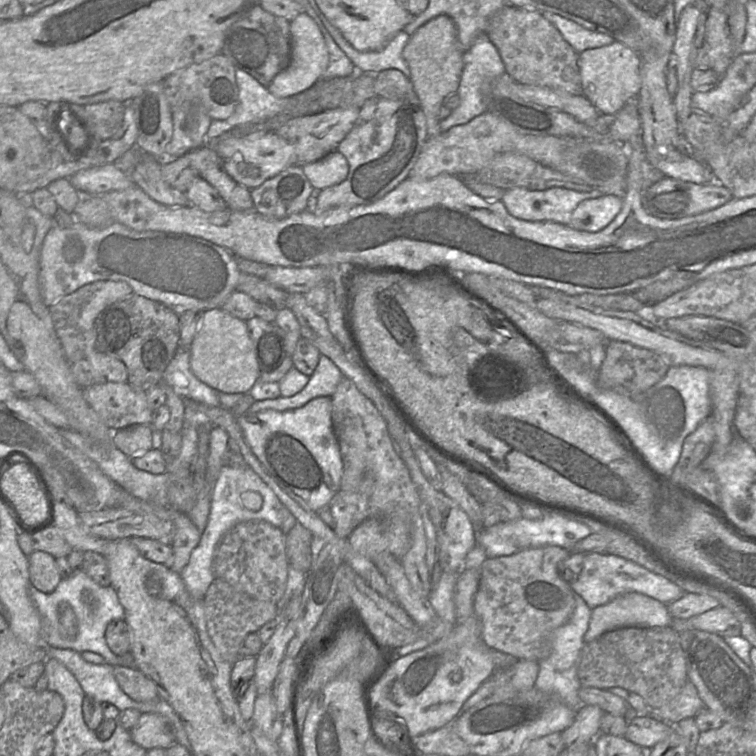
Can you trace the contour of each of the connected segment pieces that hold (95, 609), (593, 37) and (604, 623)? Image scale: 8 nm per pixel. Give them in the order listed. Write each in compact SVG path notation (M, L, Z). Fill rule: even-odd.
M82 570L73 571L69 576L63 577L51 593L37 591L29 584L29 596L42 617L44 628L44 634L40 632L38 639L35 641L38 647L43 647L46 644L45 627L59 628L58 607L63 602L68 603L72 608L78 632L89 630L91 639L105 636L109 623L125 618L124 608L120 604L115 590L112 587L103 587L93 582Z
M541 12L571 45L577 54L593 48L612 44L615 40L609 35L585 28L584 26L551 12Z
M625 593L592 610L583 643L621 628L671 627L672 620L666 604L641 593Z

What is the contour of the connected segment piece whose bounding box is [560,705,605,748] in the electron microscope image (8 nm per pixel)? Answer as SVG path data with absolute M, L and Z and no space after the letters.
M583 705L578 708L573 724L560 733L564 747L569 748L596 738L604 714L596 705Z

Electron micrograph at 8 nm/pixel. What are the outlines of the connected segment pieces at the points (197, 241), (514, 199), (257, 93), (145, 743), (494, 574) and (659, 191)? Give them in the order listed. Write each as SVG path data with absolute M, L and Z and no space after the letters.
M79 221L67 227L54 226L45 235L39 258L39 283L43 303L48 307L66 295L69 295L84 285L96 281L123 281L126 282L132 289L132 294L140 295L154 301L163 303L175 310L192 309L198 311L207 311L217 309L222 306L226 299L237 290L242 273L238 268L238 257L225 247L219 246L200 237L194 237L186 234L176 234L161 231L135 231L127 226L112 222L102 228L89 227Z
M523 187L506 189L502 198L507 212L514 218L534 222L555 222L567 225L572 212L584 200L603 195L597 190L583 192L562 187L529 190Z
M236 68L239 88L238 105L233 115L224 120L212 120L207 138L212 141L237 126L259 123L283 112L296 96L277 97L246 71Z
M143 713L130 731L132 741L146 751L177 744L171 721L159 713Z
M557 546L529 548L507 557L487 558L479 570L479 584L473 599L473 614L481 623L481 639L491 650L518 660L545 659L550 653L552 631L566 623L574 607L574 594L560 574L560 565L570 556Z
M664 176L642 192L642 206L657 218L678 219L715 209L732 198L732 193L716 178L713 183L697 184Z

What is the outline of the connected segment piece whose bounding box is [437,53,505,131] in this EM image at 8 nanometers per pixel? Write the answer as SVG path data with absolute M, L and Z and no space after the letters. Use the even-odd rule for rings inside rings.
M470 53L464 57L464 63L457 91L460 102L448 117L438 121L437 125L441 131L466 124L486 112L488 105L486 83L505 72L500 56L496 56L496 60L484 60L483 56L471 56Z

